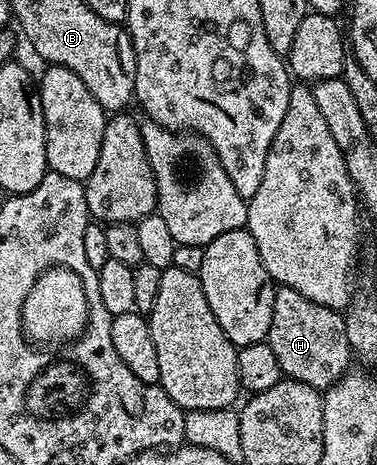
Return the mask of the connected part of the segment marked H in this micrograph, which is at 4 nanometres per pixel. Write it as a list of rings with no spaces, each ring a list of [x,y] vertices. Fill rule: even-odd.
[[[276,287],[273,298],[273,322],[265,341],[277,354],[284,377],[303,382],[318,390],[326,390],[352,367],[352,350],[346,337],[346,322],[342,311],[309,302],[297,290]]]

